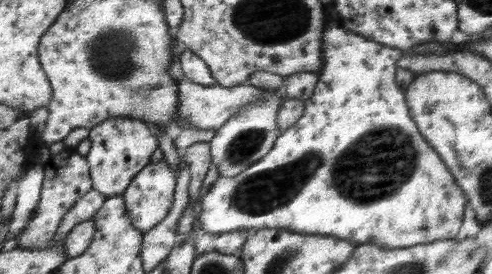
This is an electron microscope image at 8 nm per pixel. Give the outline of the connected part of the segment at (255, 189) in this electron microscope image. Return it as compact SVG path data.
M335 22L325 26L321 38L324 64L315 90L303 101L301 118L277 137L275 148L237 176L219 176L205 192L199 220L207 232L216 236L234 229L253 232L281 227L305 234L329 234L385 249L429 245L457 236L467 198L447 163L420 133L405 94L395 84L397 60L403 52L348 29Z

